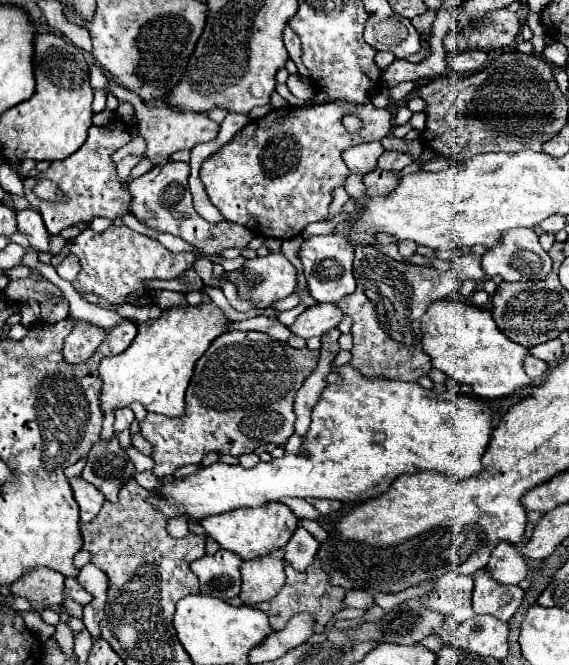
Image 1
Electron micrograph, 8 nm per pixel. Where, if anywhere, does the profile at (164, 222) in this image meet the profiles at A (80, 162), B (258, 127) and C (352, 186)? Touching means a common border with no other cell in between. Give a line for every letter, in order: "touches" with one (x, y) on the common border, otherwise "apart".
A: touches (130, 198)
B: touches (241, 225)
C: apart

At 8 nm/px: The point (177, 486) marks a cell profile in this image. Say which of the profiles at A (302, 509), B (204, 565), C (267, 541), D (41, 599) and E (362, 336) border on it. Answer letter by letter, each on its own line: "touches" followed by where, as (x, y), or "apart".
A: touches (293, 496)
B: apart
C: touches (239, 508)
D: apart
E: touches (359, 370)

